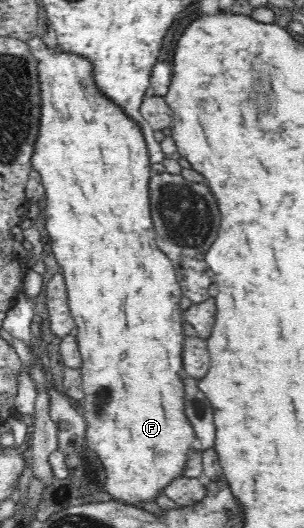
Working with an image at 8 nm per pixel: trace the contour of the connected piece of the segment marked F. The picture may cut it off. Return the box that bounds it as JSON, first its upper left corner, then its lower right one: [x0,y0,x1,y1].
[26,35,197,506]

